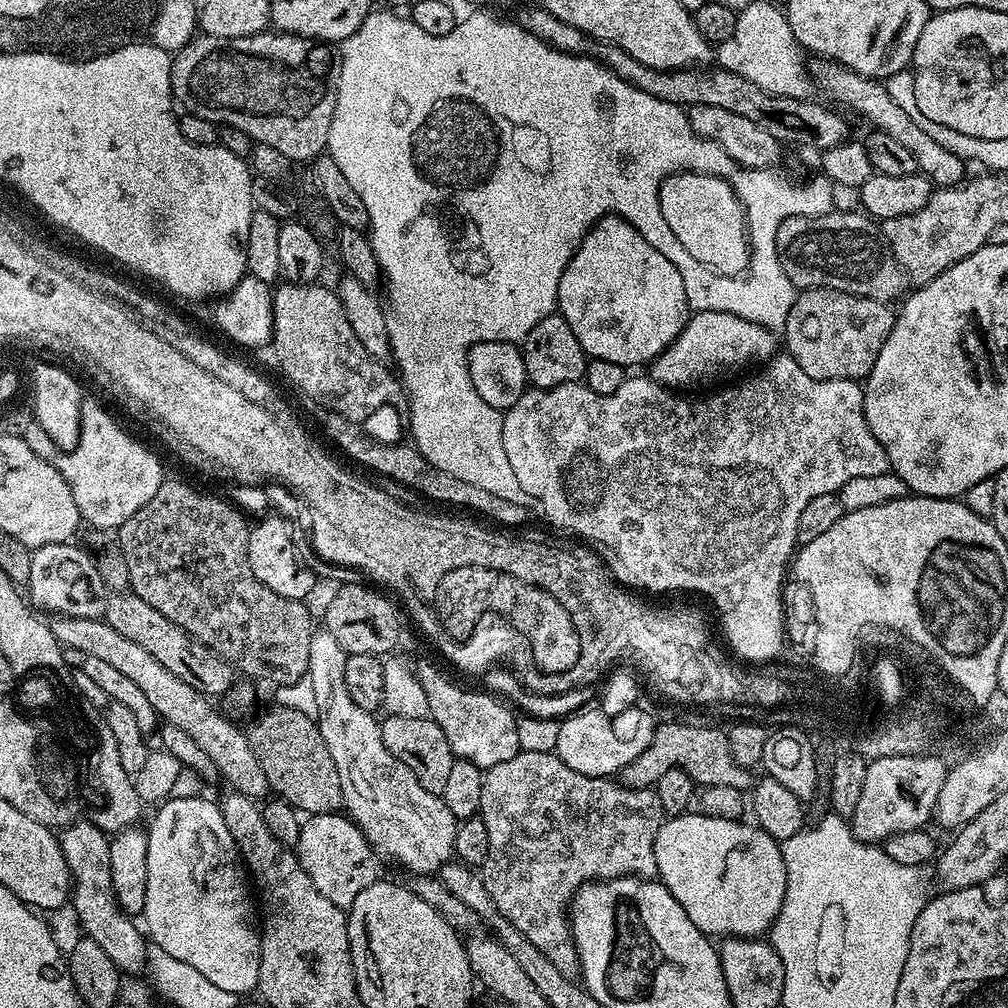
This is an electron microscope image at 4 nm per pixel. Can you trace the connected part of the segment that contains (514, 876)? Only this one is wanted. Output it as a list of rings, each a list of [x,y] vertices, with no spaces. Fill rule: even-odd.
[[[520,751],[507,762],[498,762],[498,766],[487,769],[482,782],[482,802],[478,815],[482,822],[486,822],[486,835],[490,837],[490,850],[486,862],[482,866],[482,877],[486,890],[498,906],[501,914],[505,915],[550,960],[556,964],[562,974],[571,978],[580,975],[580,959],[576,953],[576,943],[572,937],[570,923],[570,905],[576,891],[583,884],[594,880],[613,880],[619,876],[639,876],[652,878],[656,876],[656,863],[654,862],[654,838],[658,834],[662,821],[665,819],[662,802],[658,802],[658,794],[652,788],[627,788],[625,784],[612,778],[603,776],[587,776],[578,774],[578,770],[570,770],[566,762],[557,756],[555,751],[548,753],[530,753]]]

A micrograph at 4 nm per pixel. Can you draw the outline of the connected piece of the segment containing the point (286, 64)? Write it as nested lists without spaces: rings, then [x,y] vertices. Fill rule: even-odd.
[[[265,30],[236,40],[200,34],[172,56],[172,99],[184,107],[187,115],[242,130],[256,144],[274,146],[290,161],[312,162],[328,147],[339,77],[338,52],[328,42],[307,40],[305,36],[291,36],[279,30]]]

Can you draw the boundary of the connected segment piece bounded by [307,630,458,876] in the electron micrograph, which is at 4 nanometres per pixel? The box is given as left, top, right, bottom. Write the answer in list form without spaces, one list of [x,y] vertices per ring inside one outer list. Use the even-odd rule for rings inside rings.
[[[326,630],[313,631],[307,677],[313,686],[318,714],[315,718],[326,747],[337,764],[347,815],[360,828],[377,857],[385,856],[418,876],[436,874],[440,865],[451,861],[456,837],[456,816],[450,814],[443,795],[426,790],[414,778],[410,766],[402,766],[380,737],[373,713],[362,710],[346,690],[346,658],[338,638]]]

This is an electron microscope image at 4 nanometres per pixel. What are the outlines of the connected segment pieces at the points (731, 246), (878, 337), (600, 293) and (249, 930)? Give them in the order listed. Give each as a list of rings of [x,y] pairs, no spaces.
[[[698,172],[667,176],[660,184],[659,206],[670,230],[698,262],[722,276],[743,275],[750,262],[747,219],[727,180]]]
[[[806,288],[797,295],[794,306],[790,306],[790,314],[786,318],[784,327],[782,329],[782,344],[786,347],[787,355],[794,358],[794,362],[798,362],[798,366],[802,366],[802,370],[806,370],[806,374],[810,374],[810,378],[815,380],[855,380],[857,382],[863,381],[874,366],[874,362],[878,362],[878,353],[882,350],[882,346],[886,346],[886,338],[890,338],[890,330],[896,321],[893,309],[885,301],[871,300],[870,298],[862,298],[854,294],[846,294],[839,292],[833,288]]]
[[[613,215],[601,218],[582,238],[578,250],[572,255],[566,270],[562,274],[562,282],[558,282],[556,302],[559,315],[563,316],[564,321],[570,326],[570,330],[574,330],[582,350],[588,357],[593,360],[618,362],[618,366],[622,366],[626,370],[635,369],[632,368],[635,364],[645,363],[644,365],[647,365],[664,353],[674,342],[674,338],[678,338],[678,334],[684,329],[684,323],[687,322],[690,315],[688,299],[686,298],[686,286],[682,286],[682,274],[678,274],[674,262],[670,262],[664,255],[658,254],[658,250],[654,250],[654,246],[650,246],[650,242],[646,238],[642,238],[642,234],[638,234],[638,230],[634,230],[634,226],[630,226],[630,222],[626,222],[620,216]]]
[[[180,795],[163,801],[155,809],[152,825],[146,828],[148,869],[143,927],[155,947],[166,950],[178,962],[186,962],[186,966],[194,966],[214,986],[237,994],[255,993],[260,932],[257,913],[252,913],[254,896],[240,850],[230,830],[226,830],[219,803]]]

